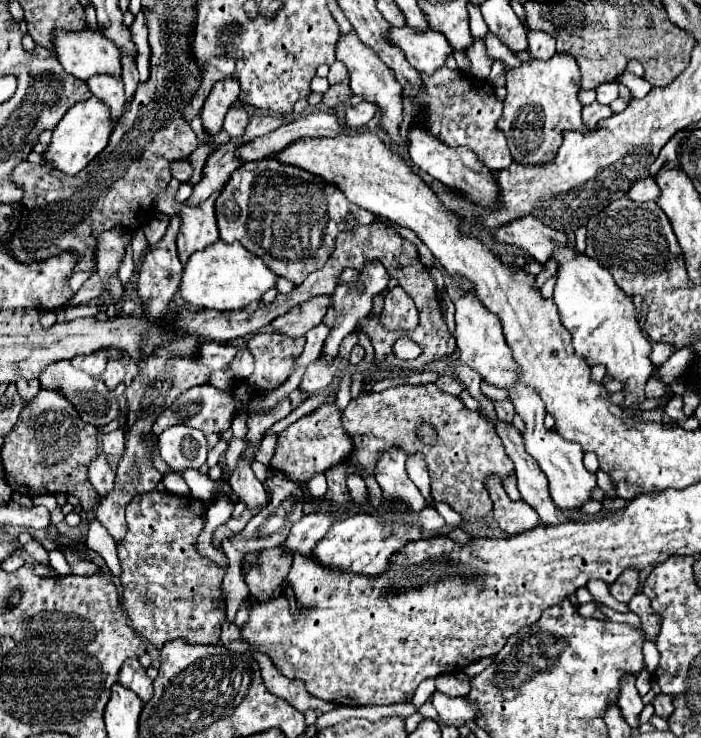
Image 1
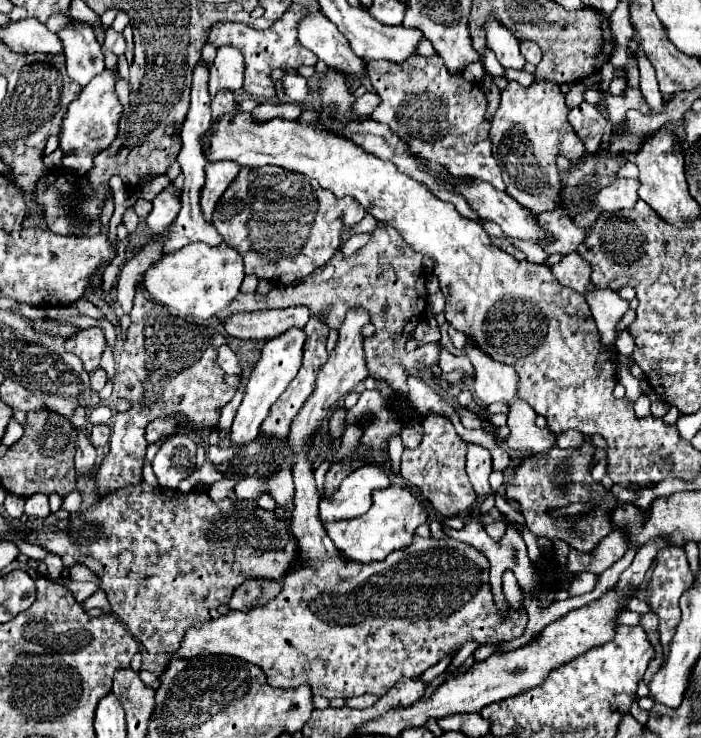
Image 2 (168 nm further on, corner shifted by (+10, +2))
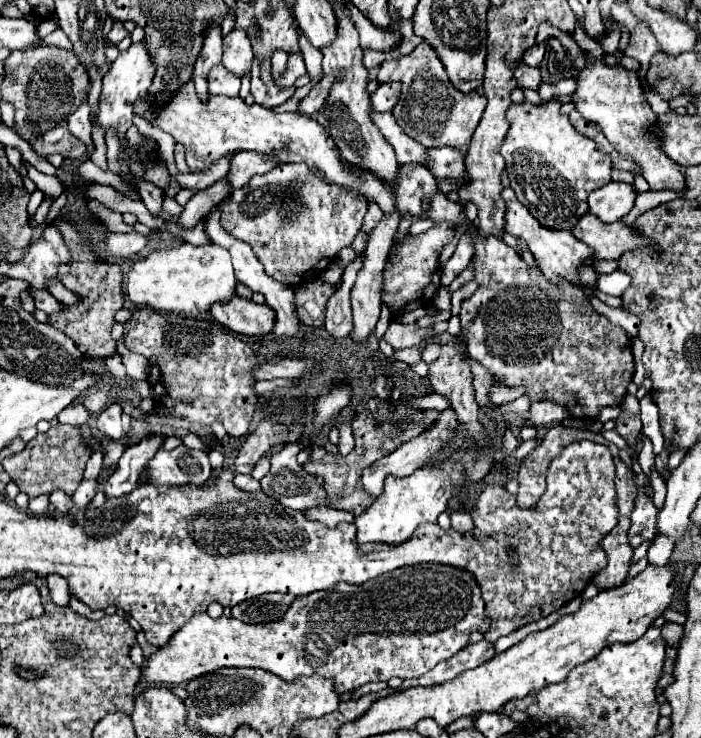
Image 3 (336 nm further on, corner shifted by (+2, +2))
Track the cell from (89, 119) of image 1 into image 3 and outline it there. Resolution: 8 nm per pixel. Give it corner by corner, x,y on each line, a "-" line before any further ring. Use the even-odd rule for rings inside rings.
146,40
134,42
126,52
120,52
120,56
112,62
112,68
108,74
104,74
104,86
102,86
102,96
100,96
100,110
96,114
96,120
104,126
116,126
118,136
124,136
126,130
132,126
132,104
146,94
146,90
152,84
152,78
156,74
154,62
148,52

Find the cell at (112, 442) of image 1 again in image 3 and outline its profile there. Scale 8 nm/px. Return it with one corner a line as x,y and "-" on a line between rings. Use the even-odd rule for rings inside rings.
110,404
108,408
104,408
96,418
96,428
118,440
122,436
122,406

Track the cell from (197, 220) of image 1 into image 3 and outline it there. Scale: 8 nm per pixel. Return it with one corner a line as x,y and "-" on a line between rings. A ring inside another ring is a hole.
238,152
232,160
228,178
232,180
234,188
244,186
254,174
266,174
272,168
276,168
280,160
276,160
270,154
260,154
260,152

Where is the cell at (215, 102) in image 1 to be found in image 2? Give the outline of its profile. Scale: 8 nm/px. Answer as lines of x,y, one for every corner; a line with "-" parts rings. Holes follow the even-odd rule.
218,48
216,60
210,66
210,96
214,98
222,88
234,92
240,90
244,82
244,58
236,48

